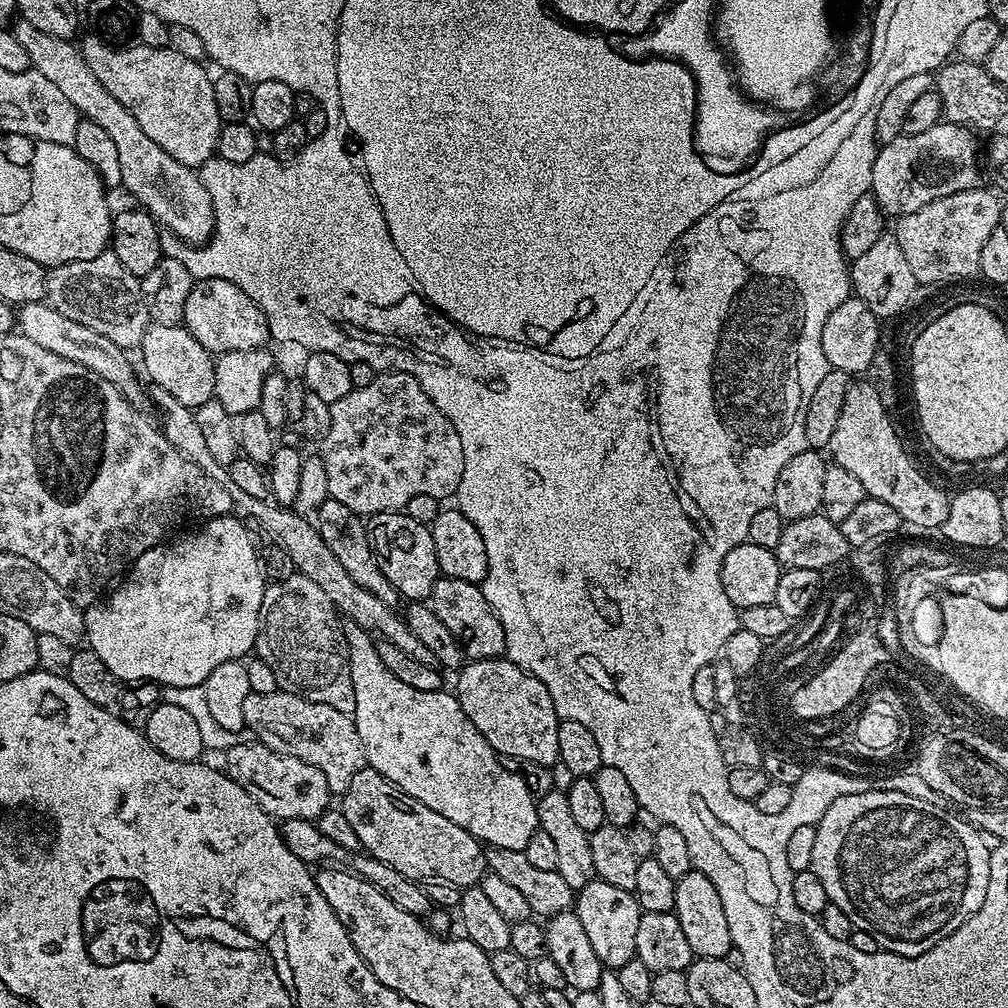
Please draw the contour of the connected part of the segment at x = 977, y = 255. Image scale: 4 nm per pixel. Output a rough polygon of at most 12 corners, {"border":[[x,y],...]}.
{"border":[[977,186],[895,221],[917,285],[979,273],[1002,200]]}

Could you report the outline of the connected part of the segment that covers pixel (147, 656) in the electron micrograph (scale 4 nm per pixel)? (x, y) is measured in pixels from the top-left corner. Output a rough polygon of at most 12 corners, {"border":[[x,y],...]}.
{"border":[[232,514],[84,608],[118,678],[201,687],[256,646],[266,587]]}

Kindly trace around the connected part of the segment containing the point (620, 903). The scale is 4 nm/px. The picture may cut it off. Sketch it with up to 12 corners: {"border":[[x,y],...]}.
{"border":[[595,879],[574,911],[605,969],[636,959],[633,893]]}

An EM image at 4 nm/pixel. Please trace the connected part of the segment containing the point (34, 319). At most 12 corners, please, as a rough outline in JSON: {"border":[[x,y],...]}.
{"border":[[45,301],[21,305],[19,333],[145,400],[129,353]]}

